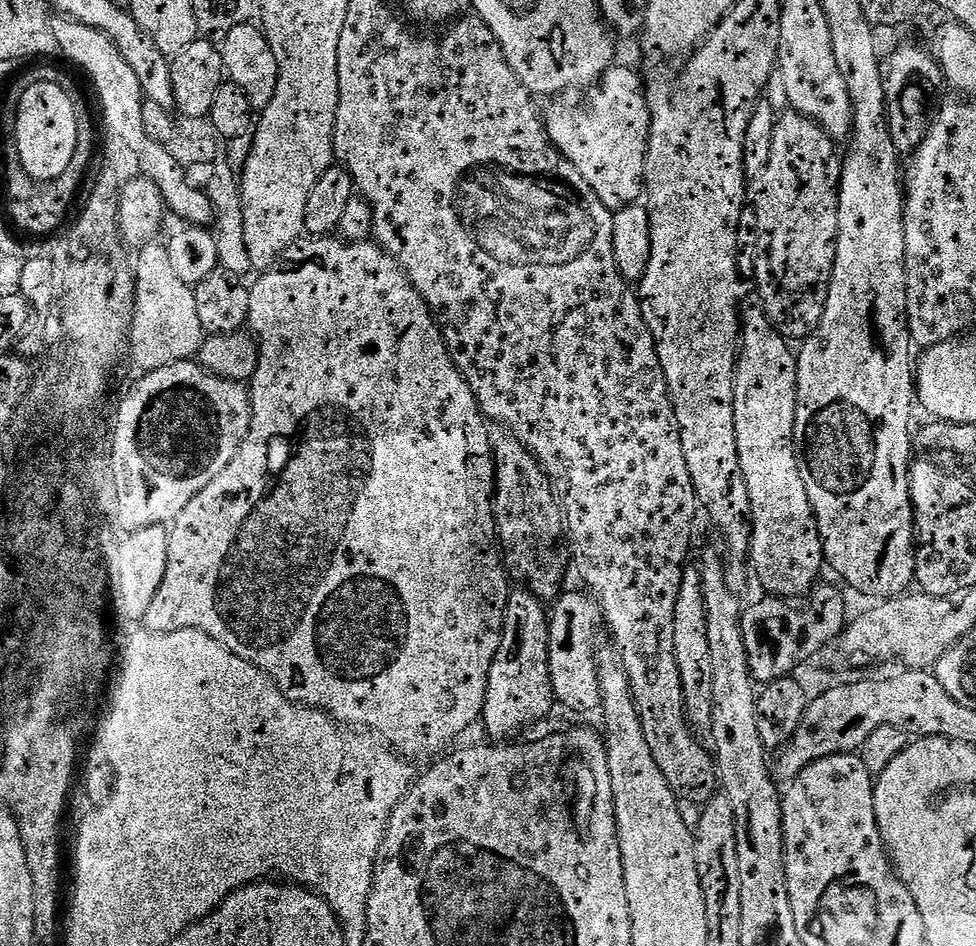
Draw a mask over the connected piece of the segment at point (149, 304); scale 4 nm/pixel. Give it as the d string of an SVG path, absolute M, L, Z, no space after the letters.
M163 243L145 244L139 249L137 262L136 309L133 322L136 323L136 348L131 363L140 367L141 373L153 372L162 366L192 360L199 353L206 339L206 331L198 318L193 285L182 282L174 270L173 263Z

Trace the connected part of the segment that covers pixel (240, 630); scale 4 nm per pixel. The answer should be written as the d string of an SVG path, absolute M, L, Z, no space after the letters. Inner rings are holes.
M332 234L309 235L291 244L284 251L278 267L275 270L265 271L261 276L264 277L256 285L252 284L250 288L249 314L246 323L260 346L260 365L256 367L256 373L250 381L252 421L248 427L248 433L240 443L240 449L234 454L231 463L213 477L212 481L176 515L176 519L171 521L168 528L166 574L162 578L162 586L158 586L158 594L154 594L154 602L150 602L150 610L146 610L146 618L142 621L143 627L149 632L161 633L196 628L199 632L210 634L210 638L222 642L222 646L238 654L238 658L250 662L258 670L265 672L286 699L296 704L304 704L307 708L318 708L321 712L328 713L341 725L359 726L377 737L385 736L385 738L380 738L387 741L389 745L392 743L391 747L401 757L402 755L428 756L436 751L439 753L441 751L439 748L443 744L450 743L455 736L462 735L472 723L477 723L481 719L490 666L494 662L500 645L500 632L504 628L504 611L508 605L510 591L510 584L504 581L504 572L500 569L500 560L492 553L492 544L494 548L494 448L490 440L488 444L488 432L484 429L486 417L480 411L480 403L474 398L466 378L456 369L456 363L452 361L452 355L446 346L444 335L440 333L440 326L436 323L436 317L432 315L431 308L422 298L422 294L408 281L404 267L379 244L375 242L347 243Z

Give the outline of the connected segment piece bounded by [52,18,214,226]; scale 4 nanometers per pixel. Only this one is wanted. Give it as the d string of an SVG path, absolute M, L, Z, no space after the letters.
M56 18L52 21L54 38L58 38L58 49L68 60L84 67L86 75L92 79L92 88L100 95L100 108L104 111L104 124L114 129L130 146L137 155L140 163L140 171L153 184L158 186L162 194L167 211L172 212L178 219L184 220L188 226L208 226L213 223L214 213L211 198L203 187L194 185L188 181L189 174L186 168L179 164L170 154L169 149L152 140L152 136L143 128L144 104L146 97L142 90L142 82L130 70L126 58L114 46L114 42L104 32L94 30L82 22L71 18Z

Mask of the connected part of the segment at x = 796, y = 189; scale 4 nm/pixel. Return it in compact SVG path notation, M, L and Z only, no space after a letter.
M788 110L776 120L772 128L772 141L768 144L768 165L756 181L751 181L746 200L756 207L760 228L768 235L768 249L757 262L760 271L760 296L764 313L772 321L780 335L796 342L803 341L822 322L826 310L826 298L830 290L830 278L836 257L838 238L838 202L840 201L841 153L836 153L837 141L829 136L821 124L815 124L809 116L801 116Z

